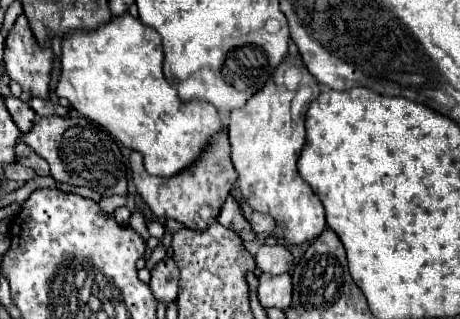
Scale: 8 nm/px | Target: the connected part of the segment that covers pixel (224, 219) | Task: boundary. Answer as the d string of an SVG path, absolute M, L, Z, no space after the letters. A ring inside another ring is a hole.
M232 195L226 199L226 203L224 203L224 207L222 207L220 215L218 215L218 223L226 225L232 231L236 231L244 241L254 241L256 239L250 223L244 219L244 215L242 215L242 211L238 207L238 201Z

